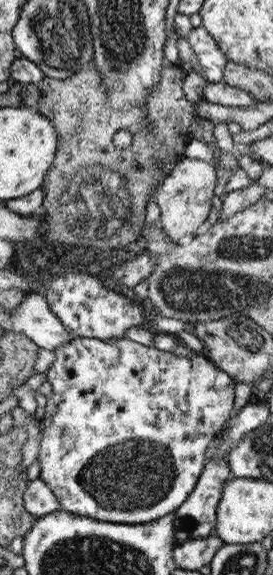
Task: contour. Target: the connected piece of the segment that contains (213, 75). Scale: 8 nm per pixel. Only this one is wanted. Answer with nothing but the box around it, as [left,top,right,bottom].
[186,25,228,82]

